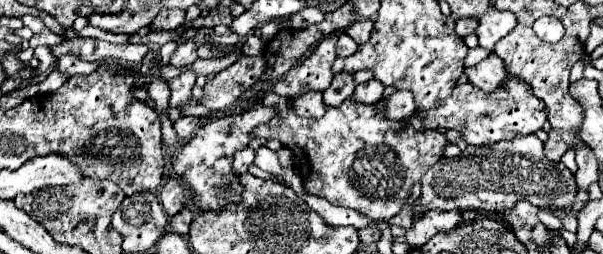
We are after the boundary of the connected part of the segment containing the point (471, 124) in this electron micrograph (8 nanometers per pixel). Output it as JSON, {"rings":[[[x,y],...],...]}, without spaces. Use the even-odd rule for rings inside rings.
{"rings":[[[507,73],[501,87],[493,93],[483,93],[481,89],[471,87],[471,83],[457,85],[451,95],[439,101],[433,109],[417,109],[415,115],[423,119],[425,129],[455,129],[467,145],[493,145],[503,139],[515,139],[539,131],[547,121],[547,107],[533,95],[531,87],[521,77]]]}

